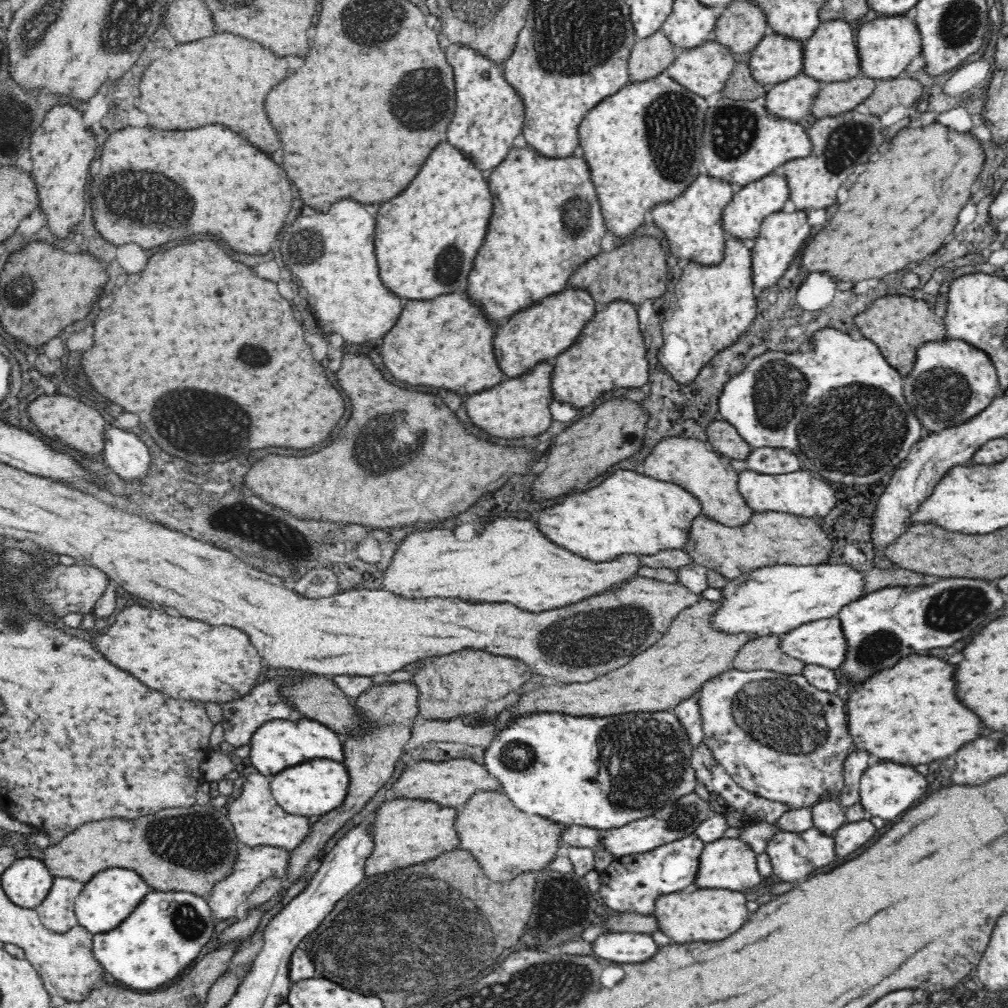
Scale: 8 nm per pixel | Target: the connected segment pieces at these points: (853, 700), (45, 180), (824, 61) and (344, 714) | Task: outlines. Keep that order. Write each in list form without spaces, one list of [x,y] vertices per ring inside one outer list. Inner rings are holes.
[[[904,656],[892,668],[874,672],[866,682],[854,684],[846,698],[846,730],[858,752],[868,752],[884,762],[918,766],[938,758],[946,758],[960,748],[960,744],[980,736],[980,720],[960,708],[952,696],[952,666],[932,656]]]
[[[68,102],[54,104],[46,112],[41,125],[32,133],[29,150],[34,163],[32,173],[39,188],[39,204],[47,212],[47,226],[59,238],[65,238],[73,230],[72,226],[76,222],[80,222],[84,210],[86,210],[84,207],[86,206],[84,192],[86,192],[86,182],[88,182],[86,176],[88,176],[92,160],[96,158],[96,150],[98,150],[96,146],[98,146],[98,142],[91,125],[85,122],[84,114],[80,110]]]
[[[834,17],[820,23],[818,29],[804,43],[804,57],[804,72],[810,73],[822,82],[844,80],[846,77],[862,73],[857,36],[854,36],[854,28],[850,26],[850,21],[844,20],[843,17]]]
[[[296,670],[292,676],[288,676],[288,682],[284,686],[280,686],[278,696],[300,716],[326,724],[336,734],[346,734],[354,739],[366,739],[379,730],[378,721],[371,720],[371,717],[367,716],[362,708],[359,708],[356,697],[346,696],[338,688],[338,684],[334,680],[330,680],[328,676],[318,676],[318,674]]]

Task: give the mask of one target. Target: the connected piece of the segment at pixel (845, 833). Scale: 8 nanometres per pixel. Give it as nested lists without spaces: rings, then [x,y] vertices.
[[[869,819],[858,822],[847,822],[836,828],[833,832],[834,854],[839,858],[848,856],[854,850],[858,850],[864,842],[868,842],[874,836],[876,828]]]

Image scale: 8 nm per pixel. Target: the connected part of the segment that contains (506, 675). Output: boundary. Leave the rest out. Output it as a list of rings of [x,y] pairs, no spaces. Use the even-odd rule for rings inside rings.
[[[464,651],[413,664],[416,676],[413,680],[419,686],[419,714],[426,720],[432,716],[458,716],[464,712],[480,712],[490,702],[504,698],[514,691],[521,691],[530,680],[532,672],[526,664],[505,656],[489,655],[480,651]],[[436,674],[440,680],[430,678]],[[442,686],[442,692],[438,690]]]

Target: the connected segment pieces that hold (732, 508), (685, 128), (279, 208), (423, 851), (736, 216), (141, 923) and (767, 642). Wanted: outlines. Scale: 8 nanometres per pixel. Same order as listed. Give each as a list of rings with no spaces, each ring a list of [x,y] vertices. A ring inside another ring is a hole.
[[[666,436],[644,458],[644,466],[648,466],[644,474],[684,488],[696,499],[701,514],[708,519],[724,525],[740,525],[749,520],[753,511],[737,490],[737,471],[721,462],[720,458],[721,454],[709,450],[704,441],[694,437]]]
[[[665,72],[646,80],[630,80],[616,93],[605,97],[586,112],[579,126],[579,144],[590,165],[601,211],[609,230],[618,237],[632,233],[644,222],[644,213],[660,201],[678,196],[702,164],[704,116],[710,106],[705,98],[692,92]]]
[[[208,124],[208,126],[202,126],[202,128],[194,128],[194,130],[158,130],[158,128],[152,128],[152,126],[146,126],[146,128],[132,128],[132,126],[128,126],[128,128],[118,130],[116,134],[112,134],[110,138],[106,139],[106,142],[102,146],[100,164],[102,164],[102,168],[98,170],[97,174],[93,175],[91,181],[91,208],[94,208],[93,220],[98,232],[110,243],[124,244],[124,242],[136,240],[138,244],[142,244],[146,248],[152,248],[152,246],[164,244],[168,240],[190,236],[192,232],[210,232],[210,234],[216,234],[216,236],[224,238],[230,244],[230,248],[234,248],[238,252],[264,254],[264,252],[268,252],[272,248],[272,242],[276,240],[276,236],[278,236],[280,228],[284,226],[286,216],[290,212],[290,202],[292,202],[290,188],[292,188],[292,184],[290,184],[284,168],[280,164],[276,164],[266,152],[258,150],[248,140],[244,140],[240,134],[232,132],[230,128],[226,128],[222,124]]]
[[[410,799],[385,800],[374,812],[374,820],[365,826],[371,847],[364,860],[364,876],[374,876],[398,868],[430,860],[456,848],[456,831],[452,830],[452,808],[430,802]]]
[[[780,169],[772,170],[758,180],[748,181],[724,205],[723,225],[727,235],[738,236],[750,243],[759,234],[764,218],[784,208],[784,203],[790,198],[789,192],[787,177]]]
[[[152,892],[135,910],[116,928],[96,932],[89,945],[98,964],[102,964],[112,978],[130,988],[148,990],[172,980],[196,958],[212,936],[212,913],[200,896],[190,892]]]
[[[766,635],[750,637],[738,650],[733,666],[740,669],[768,668],[784,674],[803,674],[807,663],[784,653],[782,636]]]

